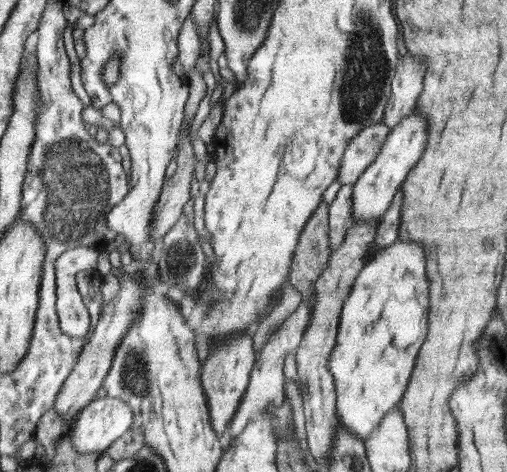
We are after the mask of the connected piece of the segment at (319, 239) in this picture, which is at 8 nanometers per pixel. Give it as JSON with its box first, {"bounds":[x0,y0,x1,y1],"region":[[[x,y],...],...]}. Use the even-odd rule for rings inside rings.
{"bounds":[288,179,342,301],"region":[[[335,179],[325,192],[323,192],[321,204],[315,209],[312,217],[301,231],[298,247],[295,249],[292,265],[290,268],[290,278],[288,283],[302,294],[303,301],[309,301],[314,294],[314,285],[319,275],[325,270],[329,255],[333,248],[330,248],[328,206],[336,198],[338,190],[342,184]]]}

